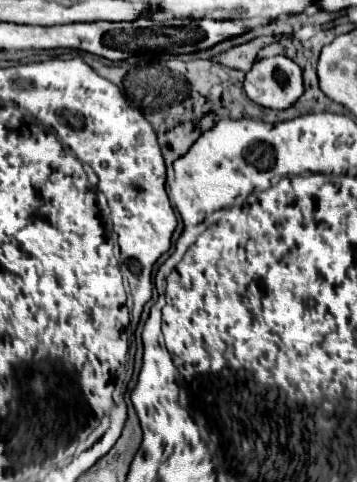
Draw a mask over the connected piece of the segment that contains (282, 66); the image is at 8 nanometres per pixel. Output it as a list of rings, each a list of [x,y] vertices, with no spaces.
[[[287,56],[261,58],[245,74],[245,92],[263,108],[289,108],[303,94],[301,68]]]

